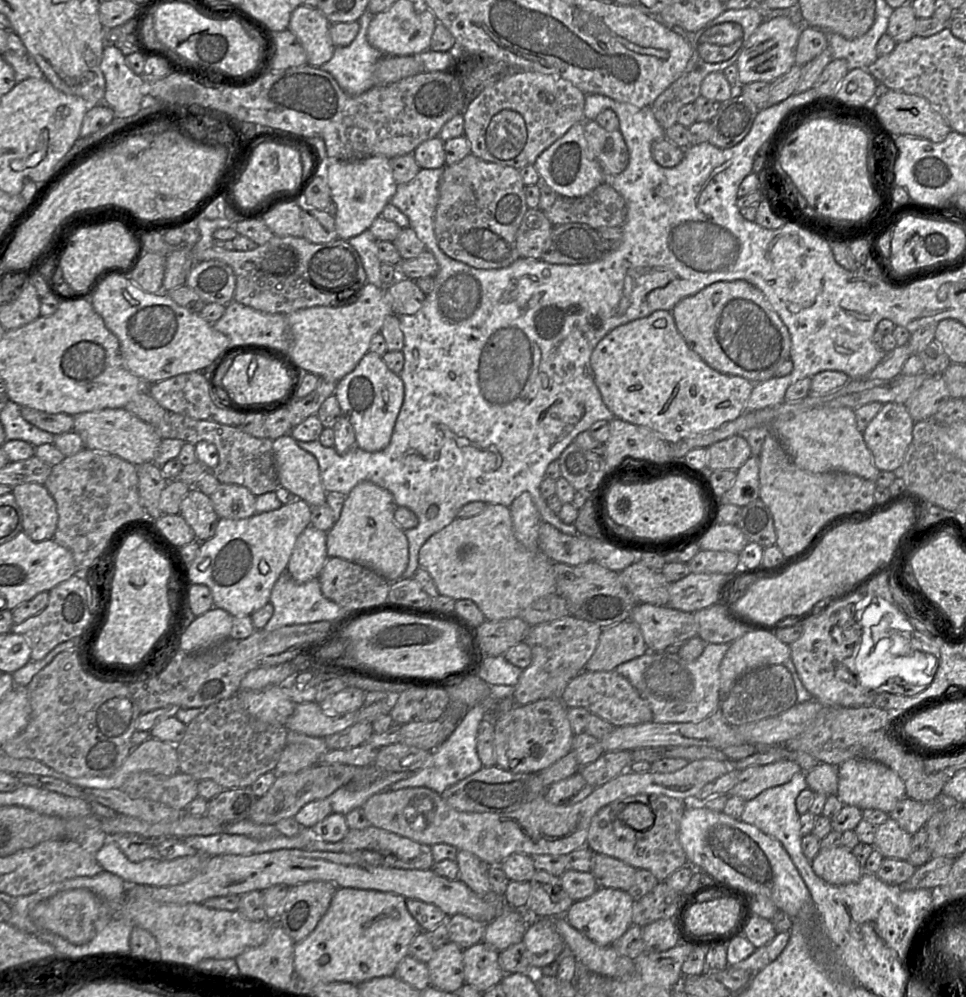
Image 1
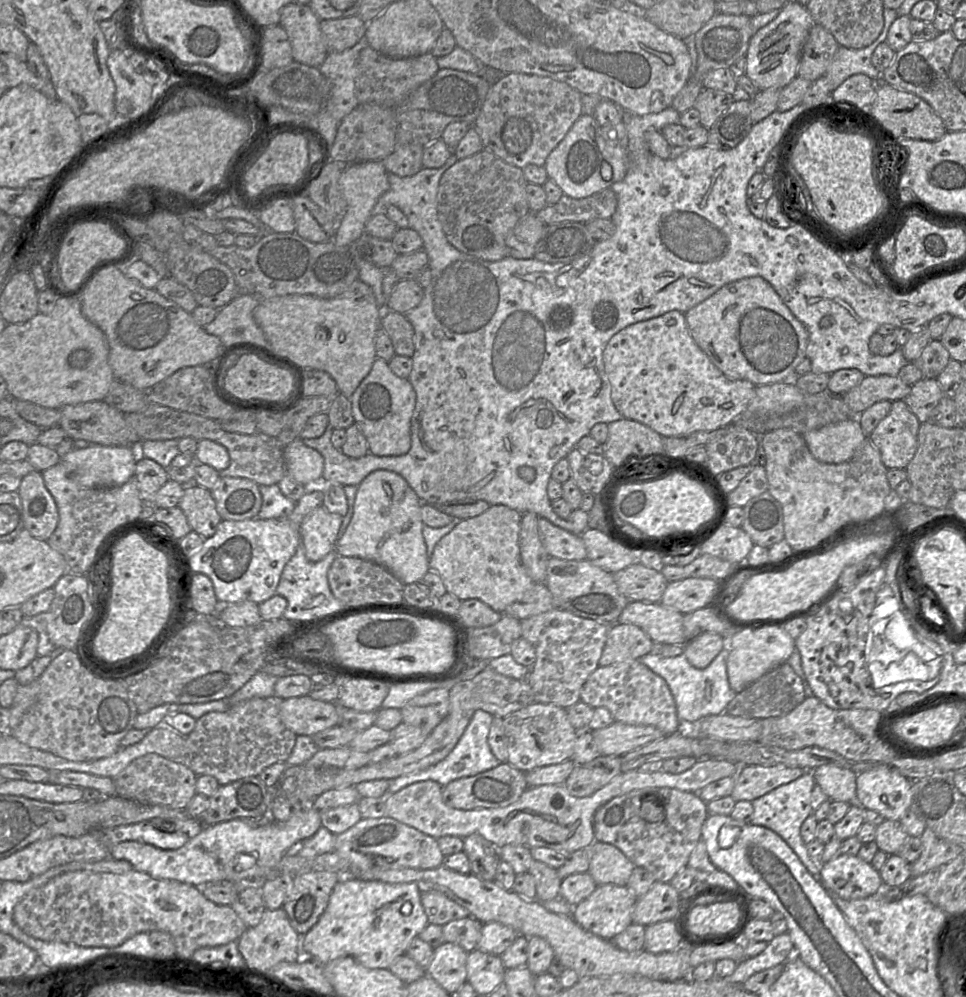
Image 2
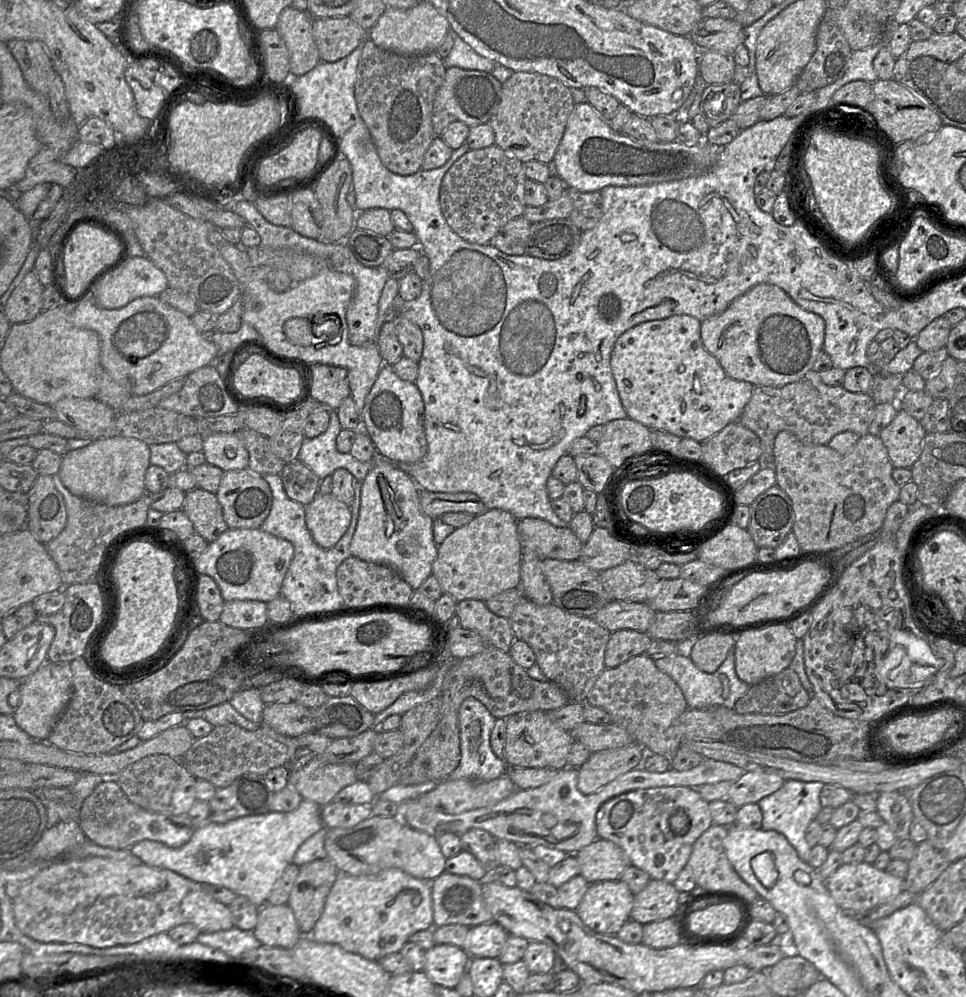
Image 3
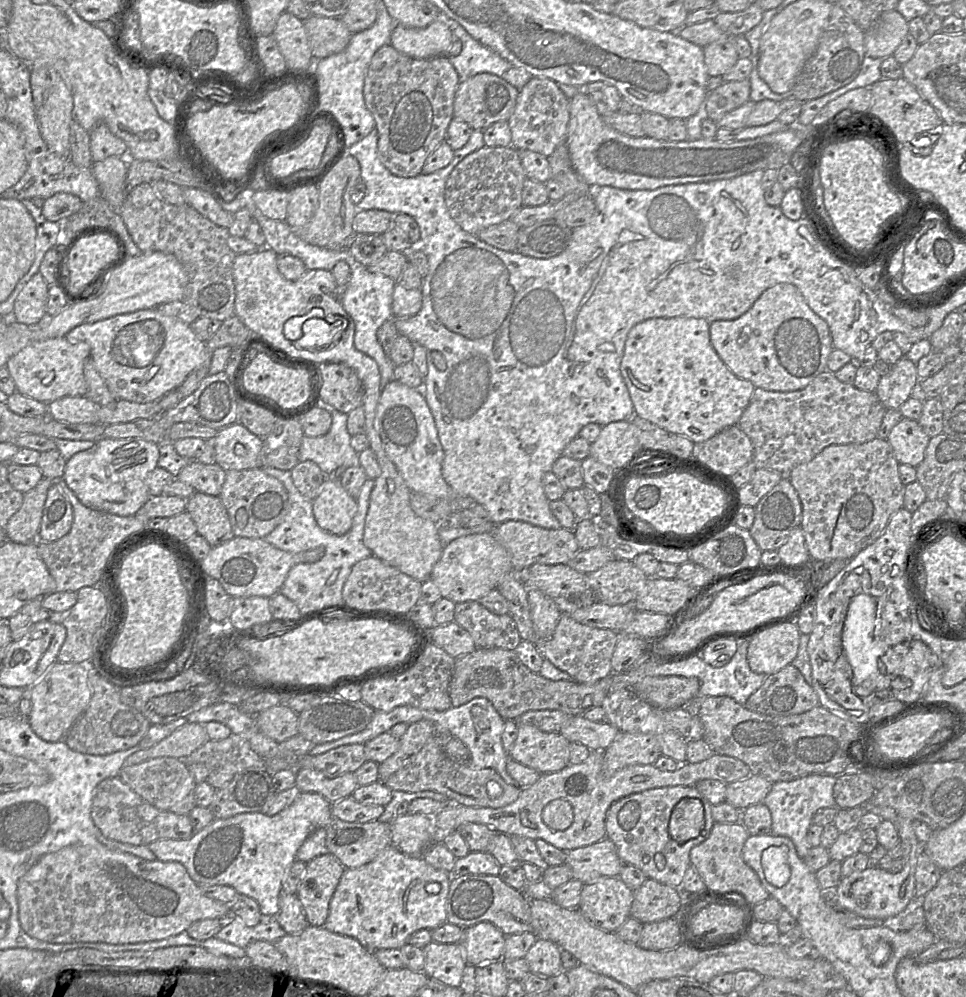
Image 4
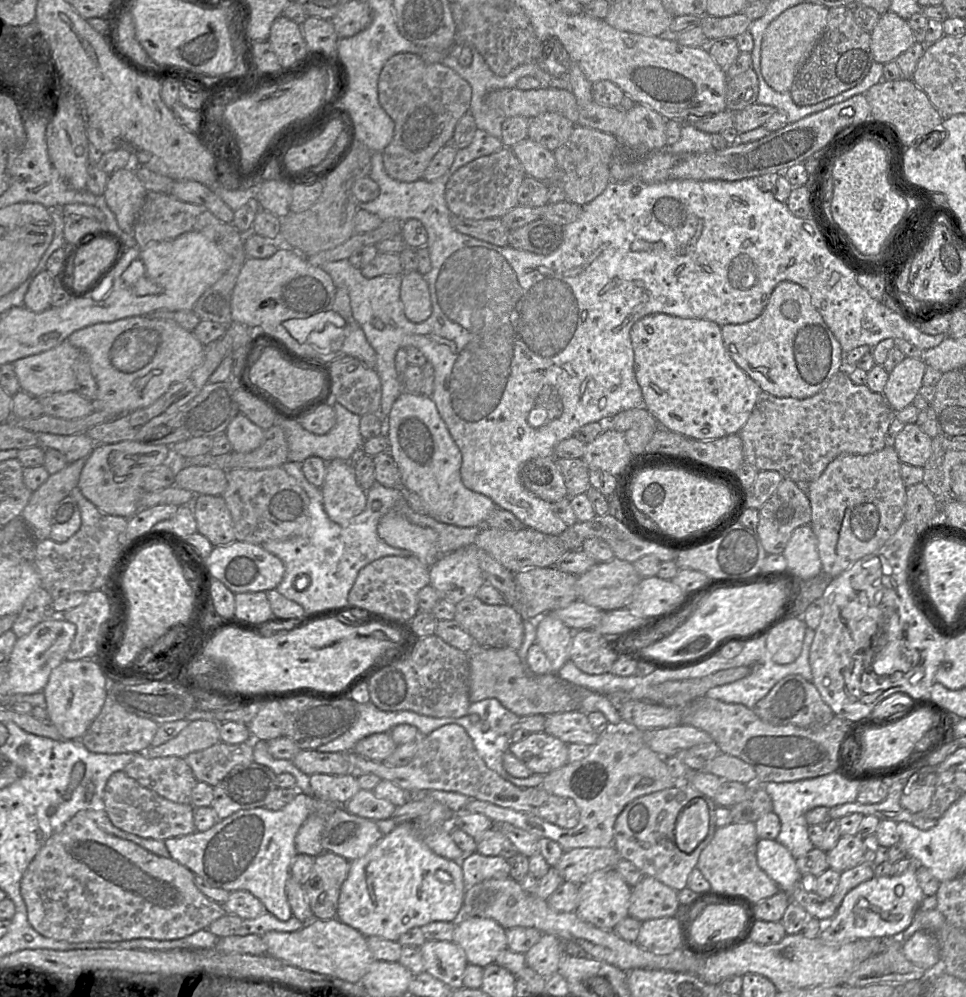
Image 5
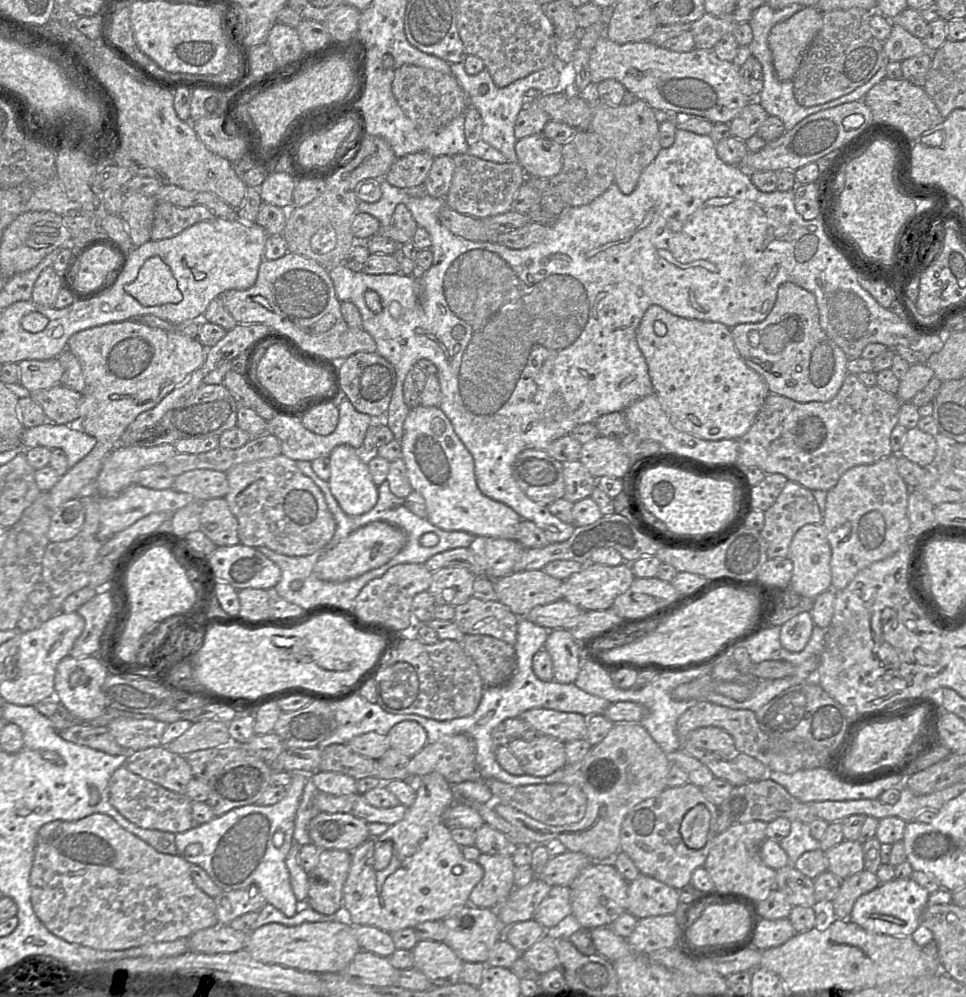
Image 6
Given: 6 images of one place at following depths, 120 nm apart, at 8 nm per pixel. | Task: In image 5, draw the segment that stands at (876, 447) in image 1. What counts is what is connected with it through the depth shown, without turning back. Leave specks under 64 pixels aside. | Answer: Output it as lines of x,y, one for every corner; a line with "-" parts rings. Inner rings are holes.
908,423
897,434
893,447
901,463
924,467
932,453
932,438
916,423

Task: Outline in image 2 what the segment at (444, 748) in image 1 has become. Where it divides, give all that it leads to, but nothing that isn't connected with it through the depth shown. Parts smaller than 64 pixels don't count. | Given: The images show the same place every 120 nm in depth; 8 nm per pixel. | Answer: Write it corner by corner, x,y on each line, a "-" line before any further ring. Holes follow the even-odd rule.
476,710
458,743
446,758
423,771
390,780
388,794
396,793
411,784
427,780
436,781
443,788
454,780
474,776
498,766
501,762
494,756
488,744
493,718
484,710

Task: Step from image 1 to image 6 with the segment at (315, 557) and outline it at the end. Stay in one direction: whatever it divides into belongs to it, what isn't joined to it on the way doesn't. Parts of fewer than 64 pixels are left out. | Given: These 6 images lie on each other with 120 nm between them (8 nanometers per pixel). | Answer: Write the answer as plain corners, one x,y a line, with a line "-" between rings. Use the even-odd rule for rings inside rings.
339,445
330,454
330,491
348,516
366,514
378,501
378,486
373,482
362,451

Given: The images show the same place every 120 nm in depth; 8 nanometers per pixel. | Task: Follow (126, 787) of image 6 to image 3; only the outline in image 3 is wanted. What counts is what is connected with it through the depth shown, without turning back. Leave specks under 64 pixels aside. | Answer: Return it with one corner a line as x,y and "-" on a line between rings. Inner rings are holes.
112,779
99,783
84,800
77,822
89,841
113,849
130,848
142,840
153,840
171,848
179,848
190,840
197,828
187,814
174,816
153,813
133,804

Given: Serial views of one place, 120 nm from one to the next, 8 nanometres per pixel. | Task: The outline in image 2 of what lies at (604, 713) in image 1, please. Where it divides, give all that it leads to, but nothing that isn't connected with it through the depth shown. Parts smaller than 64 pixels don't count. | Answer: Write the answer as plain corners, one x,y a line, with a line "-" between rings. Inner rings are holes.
639,660
599,666
584,683
580,701
592,708
609,710
615,721
631,725
653,726
670,736
684,726
677,716
673,695
667,682

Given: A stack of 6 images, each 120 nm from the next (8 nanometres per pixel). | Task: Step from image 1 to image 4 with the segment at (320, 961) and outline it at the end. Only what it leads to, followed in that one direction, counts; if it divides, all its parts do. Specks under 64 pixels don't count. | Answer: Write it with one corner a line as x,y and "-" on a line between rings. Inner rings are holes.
390,845
382,852
380,852
369,863
362,865
360,867
345,869
330,900
328,916
323,927
331,932
349,936
356,939
363,947
365,947
367,950
370,951
376,951
378,949
401,948
403,945
407,943
408,937
413,932
420,929
432,930
446,922
447,920
446,898
449,892
451,877
452,877
451,873
434,868
433,866
429,865
422,857
408,856
403,852
401,852
396,847
394,847
393,845

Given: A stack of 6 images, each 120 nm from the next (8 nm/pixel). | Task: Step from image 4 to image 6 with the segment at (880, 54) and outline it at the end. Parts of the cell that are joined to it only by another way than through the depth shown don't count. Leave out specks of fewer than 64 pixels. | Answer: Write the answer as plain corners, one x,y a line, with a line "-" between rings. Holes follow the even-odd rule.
893,24
889,37
883,42
883,51
888,61
899,62
931,52
923,39
912,35
898,24

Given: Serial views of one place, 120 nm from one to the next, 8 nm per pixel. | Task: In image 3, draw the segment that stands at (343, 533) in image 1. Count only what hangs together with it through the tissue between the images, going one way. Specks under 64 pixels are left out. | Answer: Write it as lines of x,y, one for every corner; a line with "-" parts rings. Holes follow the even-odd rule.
376,451
374,466
362,482
358,522
350,544
352,556
390,567
413,590
432,574
438,551
433,538
434,520
422,511
419,496
415,481

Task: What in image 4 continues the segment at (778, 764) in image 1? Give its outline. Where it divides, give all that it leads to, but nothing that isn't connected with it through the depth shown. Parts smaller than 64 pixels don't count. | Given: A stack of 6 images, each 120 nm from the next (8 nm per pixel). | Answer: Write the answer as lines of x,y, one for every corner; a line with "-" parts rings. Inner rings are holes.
751,774
749,777
731,782
726,786
726,802
738,810
762,803
773,783
764,777

